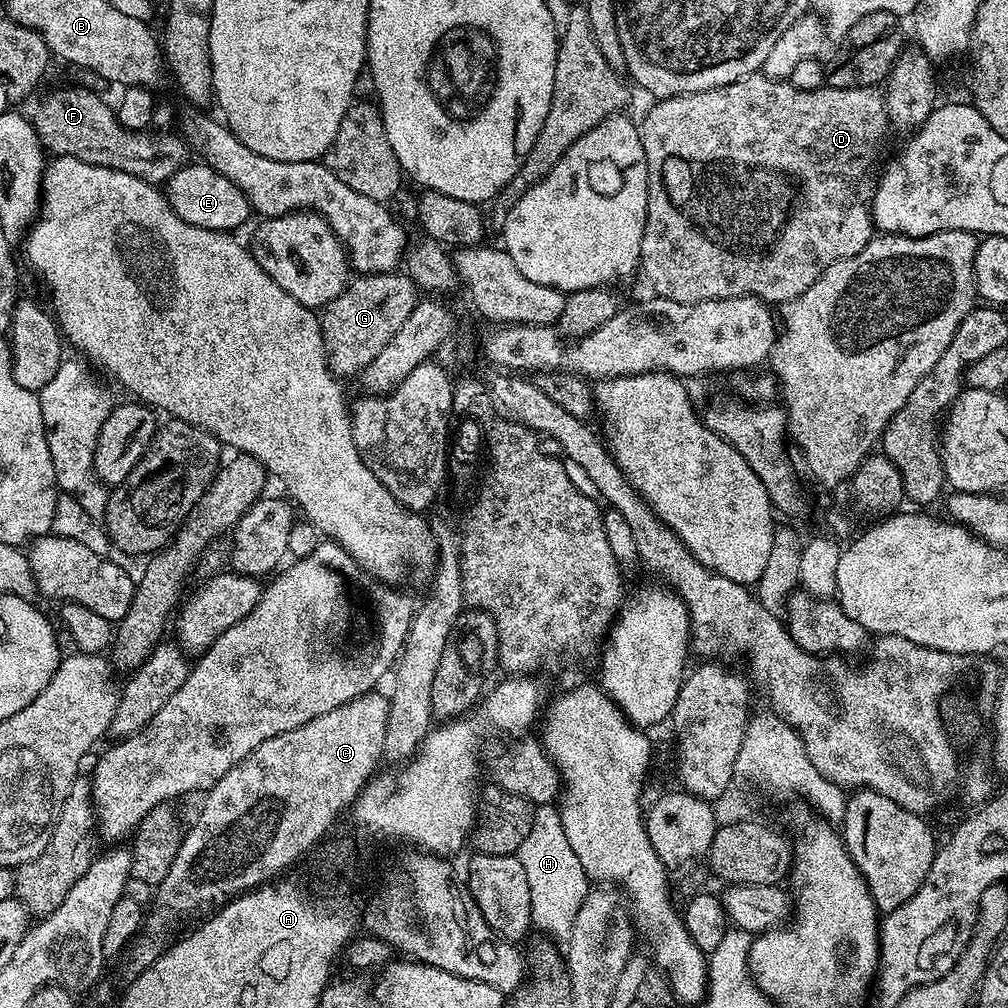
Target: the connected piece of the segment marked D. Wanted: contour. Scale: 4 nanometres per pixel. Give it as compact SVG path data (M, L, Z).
M759 71L751 72L748 76L738 78L738 82L730 82L726 86L681 96L665 96L653 104L656 105L645 114L644 121L639 121L638 124L648 167L648 209L638 268L641 273L644 271L655 295L683 304L758 296L769 305L783 305L797 300L810 286L814 286L817 278L834 262L858 254L874 238L872 195L875 194L877 185L874 179L878 172L876 159L880 156L884 135L890 132L883 91L875 87L827 86L818 90L798 90L787 80L771 80L763 71Z

